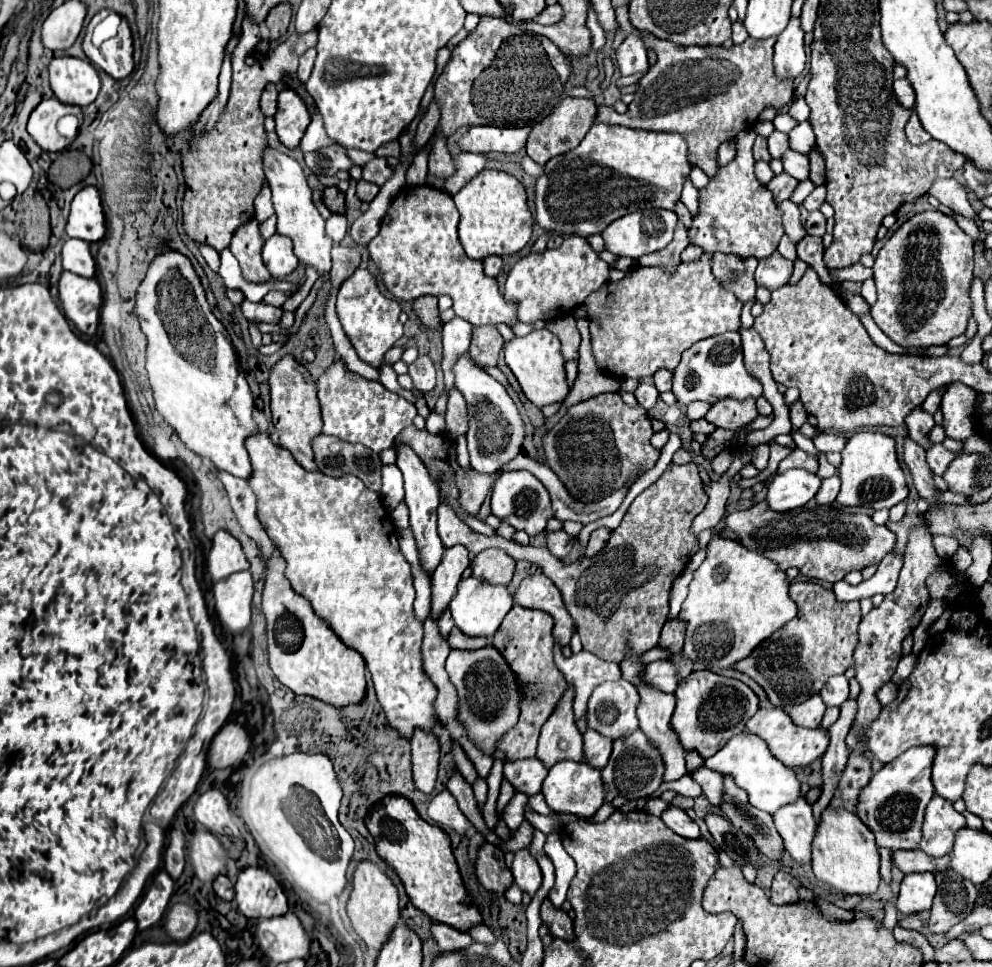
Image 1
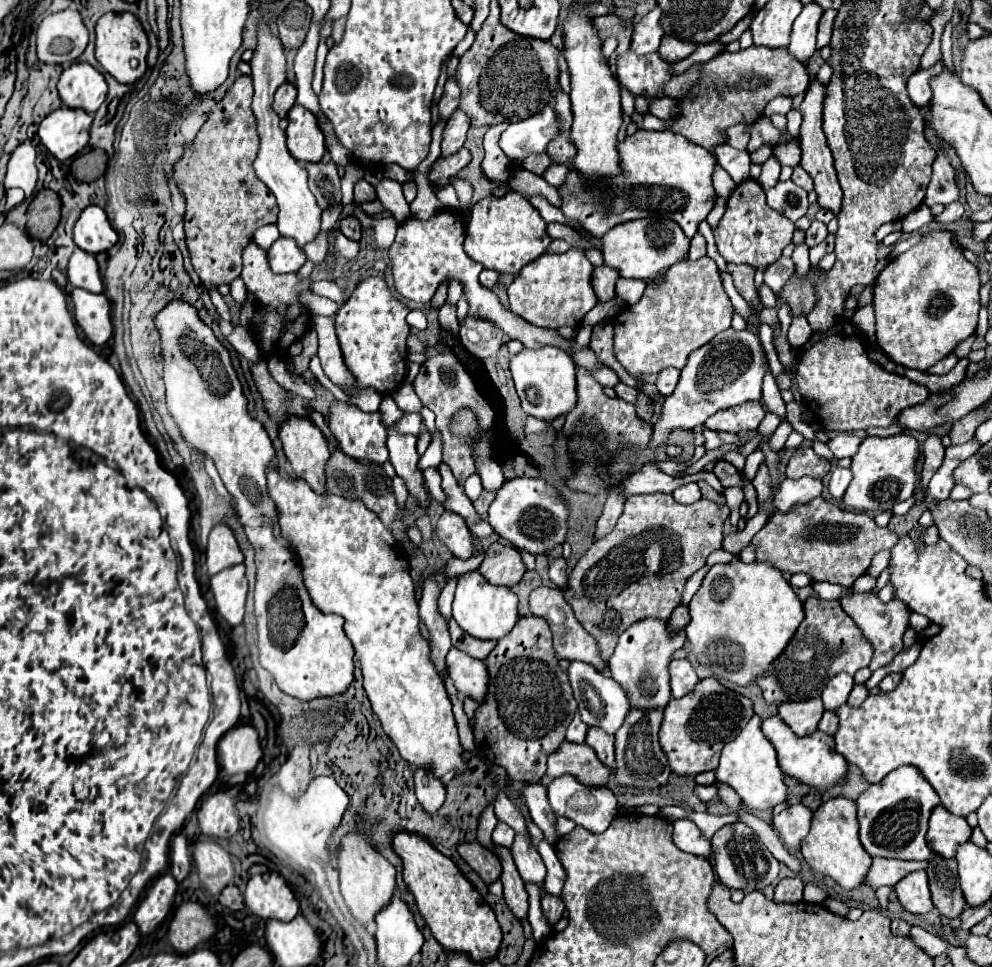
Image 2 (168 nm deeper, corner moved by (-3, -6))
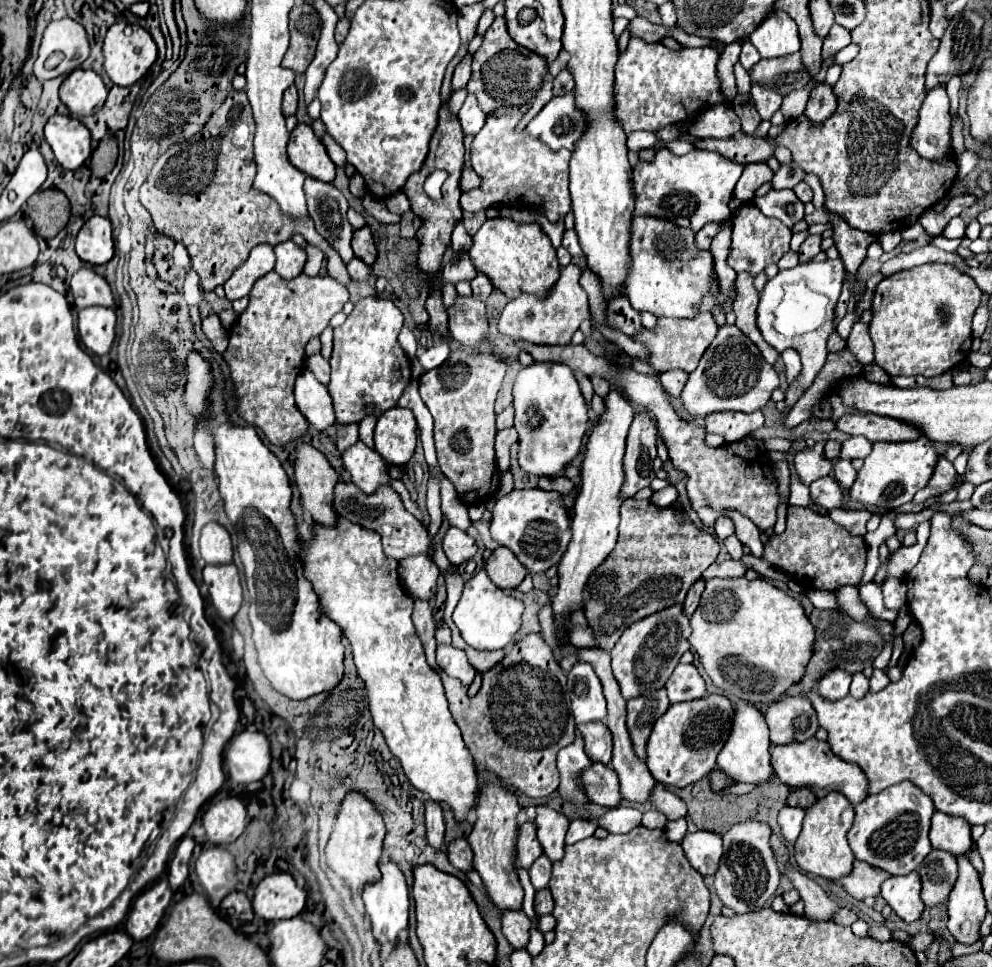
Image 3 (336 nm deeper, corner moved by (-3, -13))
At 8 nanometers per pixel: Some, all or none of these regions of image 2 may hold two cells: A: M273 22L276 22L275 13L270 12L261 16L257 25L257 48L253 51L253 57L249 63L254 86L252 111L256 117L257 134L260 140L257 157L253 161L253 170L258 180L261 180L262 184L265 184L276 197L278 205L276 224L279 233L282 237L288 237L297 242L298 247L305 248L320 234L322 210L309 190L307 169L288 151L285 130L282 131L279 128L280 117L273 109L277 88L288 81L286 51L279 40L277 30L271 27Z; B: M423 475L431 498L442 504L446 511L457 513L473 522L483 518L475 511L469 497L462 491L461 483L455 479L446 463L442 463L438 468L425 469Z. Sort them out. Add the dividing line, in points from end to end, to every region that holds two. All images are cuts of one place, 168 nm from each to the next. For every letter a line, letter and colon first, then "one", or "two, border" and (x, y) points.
A: one
B: two, border (438, 468), (437, 470), (441, 477), (441, 488), (445, 493), (445, 499), (442, 504)

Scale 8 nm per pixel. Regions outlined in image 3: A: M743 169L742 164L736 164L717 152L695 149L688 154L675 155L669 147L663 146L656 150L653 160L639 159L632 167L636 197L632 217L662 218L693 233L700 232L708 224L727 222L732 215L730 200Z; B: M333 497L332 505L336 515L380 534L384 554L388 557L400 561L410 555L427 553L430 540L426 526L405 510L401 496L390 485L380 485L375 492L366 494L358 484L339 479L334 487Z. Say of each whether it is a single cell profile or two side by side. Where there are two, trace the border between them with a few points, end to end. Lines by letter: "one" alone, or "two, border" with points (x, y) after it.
A: one
B: one

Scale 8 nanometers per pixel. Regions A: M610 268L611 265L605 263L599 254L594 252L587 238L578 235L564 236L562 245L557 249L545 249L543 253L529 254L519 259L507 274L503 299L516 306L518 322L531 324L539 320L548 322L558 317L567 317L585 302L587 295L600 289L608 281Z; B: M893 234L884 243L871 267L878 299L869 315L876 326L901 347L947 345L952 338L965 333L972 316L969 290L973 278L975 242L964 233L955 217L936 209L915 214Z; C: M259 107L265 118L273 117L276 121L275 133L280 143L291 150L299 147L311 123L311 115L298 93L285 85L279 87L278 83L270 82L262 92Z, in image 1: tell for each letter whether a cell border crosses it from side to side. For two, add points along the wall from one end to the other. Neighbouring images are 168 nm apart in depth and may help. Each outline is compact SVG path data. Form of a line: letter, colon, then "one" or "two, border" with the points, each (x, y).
A: one
B: one
C: two, border (280, 87), (276, 96), (276, 109), (273, 116)

